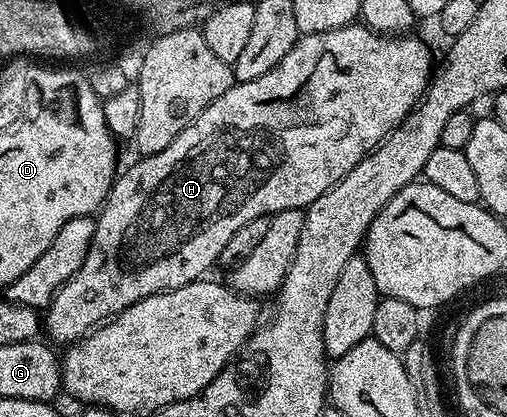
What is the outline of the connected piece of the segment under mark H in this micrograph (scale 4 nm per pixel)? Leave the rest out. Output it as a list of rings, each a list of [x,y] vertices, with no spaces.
[[[356,22],[346,24],[344,28],[337,30],[325,30],[308,36],[300,35],[293,50],[289,50],[289,54],[285,54],[285,58],[281,58],[281,62],[277,62],[277,66],[273,66],[269,74],[261,74],[261,78],[253,78],[253,82],[236,82],[229,90],[225,90],[225,94],[221,94],[221,98],[217,98],[208,108],[201,110],[199,117],[189,126],[185,126],[185,130],[181,130],[181,134],[177,134],[177,138],[173,138],[173,142],[165,146],[165,150],[136,159],[137,162],[132,168],[127,168],[124,172],[122,169],[118,173],[98,213],[93,242],[89,246],[89,254],[85,254],[85,262],[81,262],[81,270],[77,270],[77,274],[69,278],[69,282],[59,287],[58,294],[45,309],[45,332],[52,336],[50,339],[56,345],[70,346],[76,340],[83,339],[96,326],[133,306],[133,302],[141,302],[141,298],[149,298],[153,294],[177,290],[189,282],[206,277],[210,273],[207,271],[218,265],[221,250],[225,250],[225,242],[229,242],[229,238],[233,238],[233,234],[237,234],[241,226],[262,216],[270,218],[277,212],[294,208],[305,210],[317,198],[321,198],[321,194],[325,194],[334,184],[341,182],[341,178],[345,178],[345,174],[349,174],[349,170],[353,170],[357,162],[361,162],[372,150],[378,148],[387,139],[387,135],[399,127],[412,108],[418,105],[423,93],[427,91],[432,75],[431,52],[415,34],[380,34]]]

